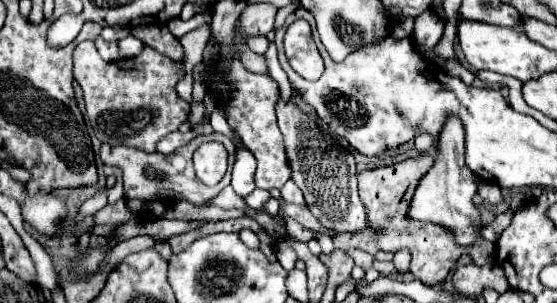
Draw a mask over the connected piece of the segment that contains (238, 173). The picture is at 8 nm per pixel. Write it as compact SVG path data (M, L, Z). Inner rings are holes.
M233 131L235 137L235 165L231 173L231 187L239 197L247 197L255 189L255 157L247 147L241 143L239 135Z

